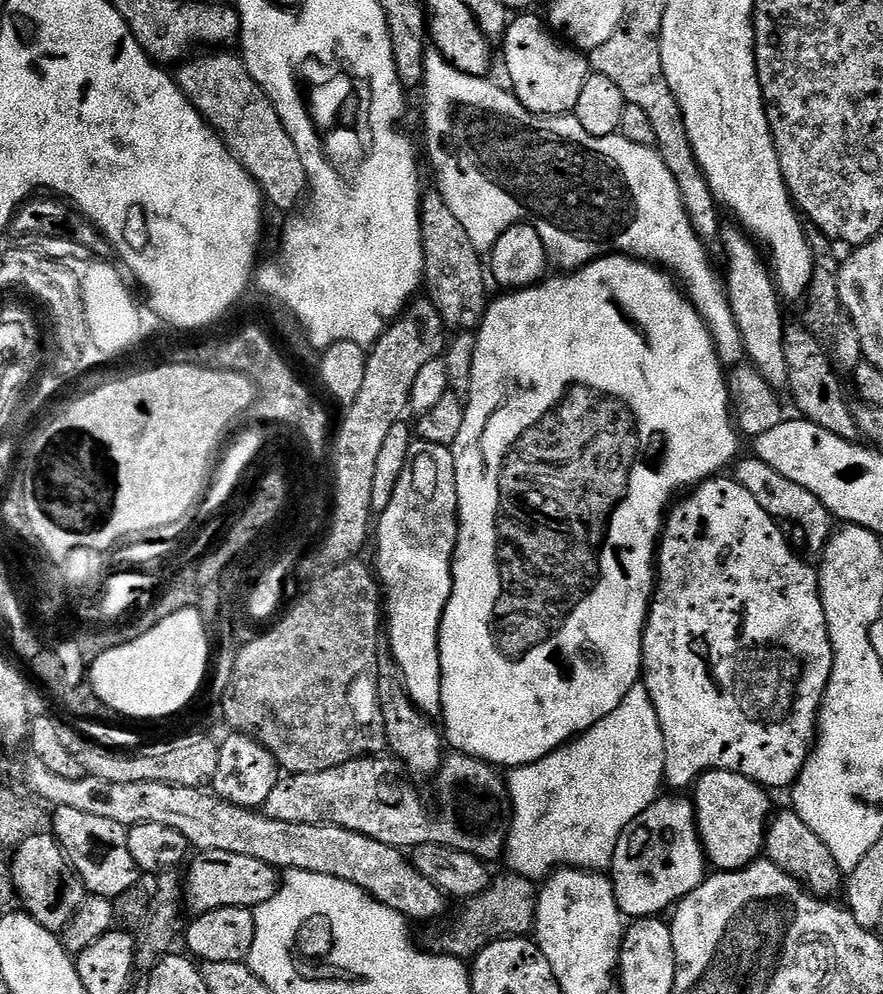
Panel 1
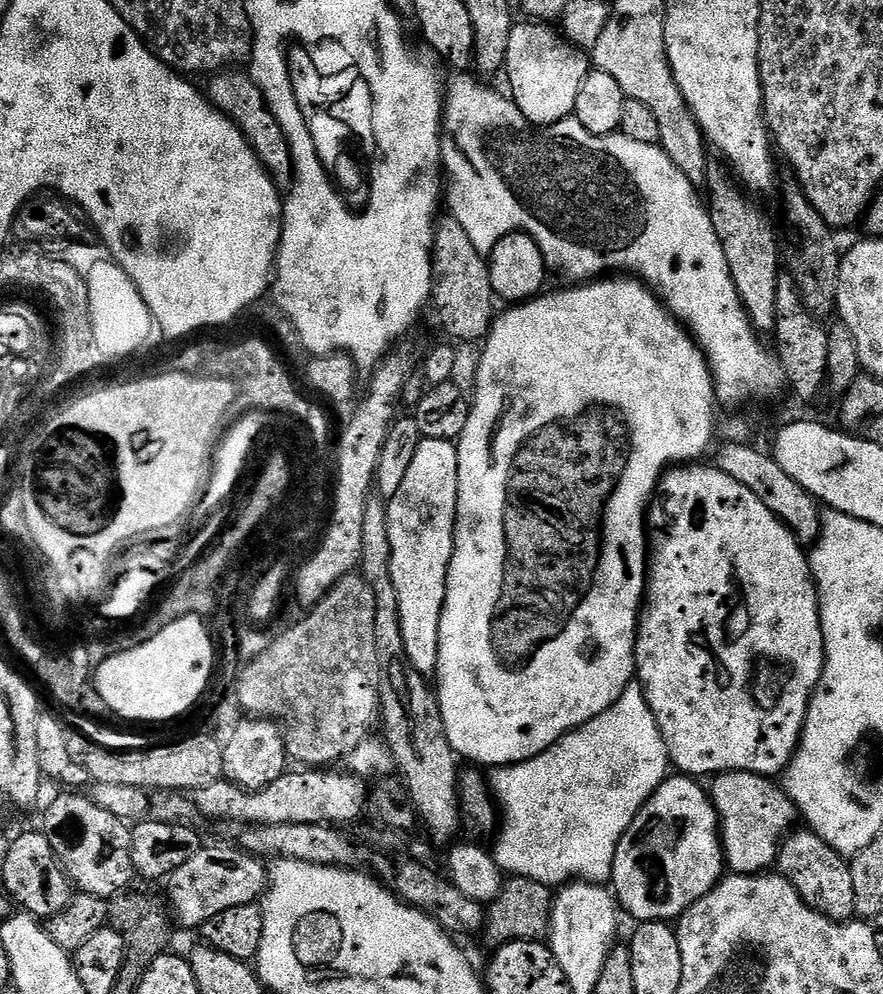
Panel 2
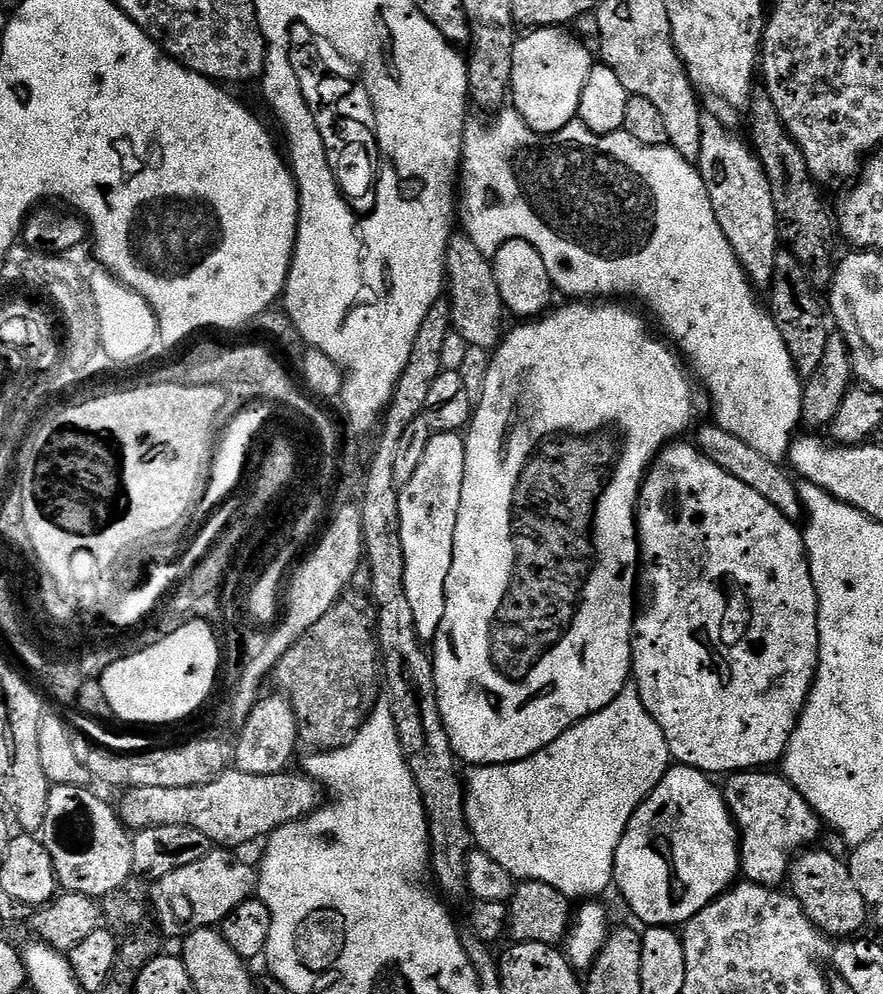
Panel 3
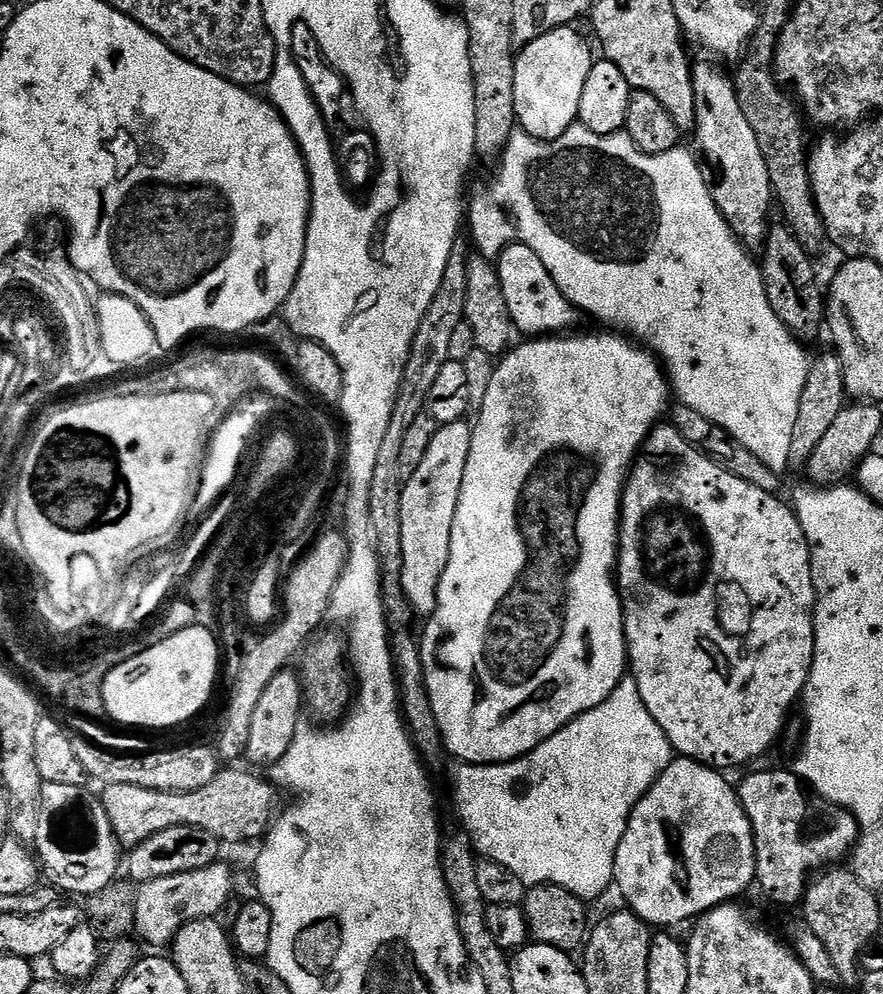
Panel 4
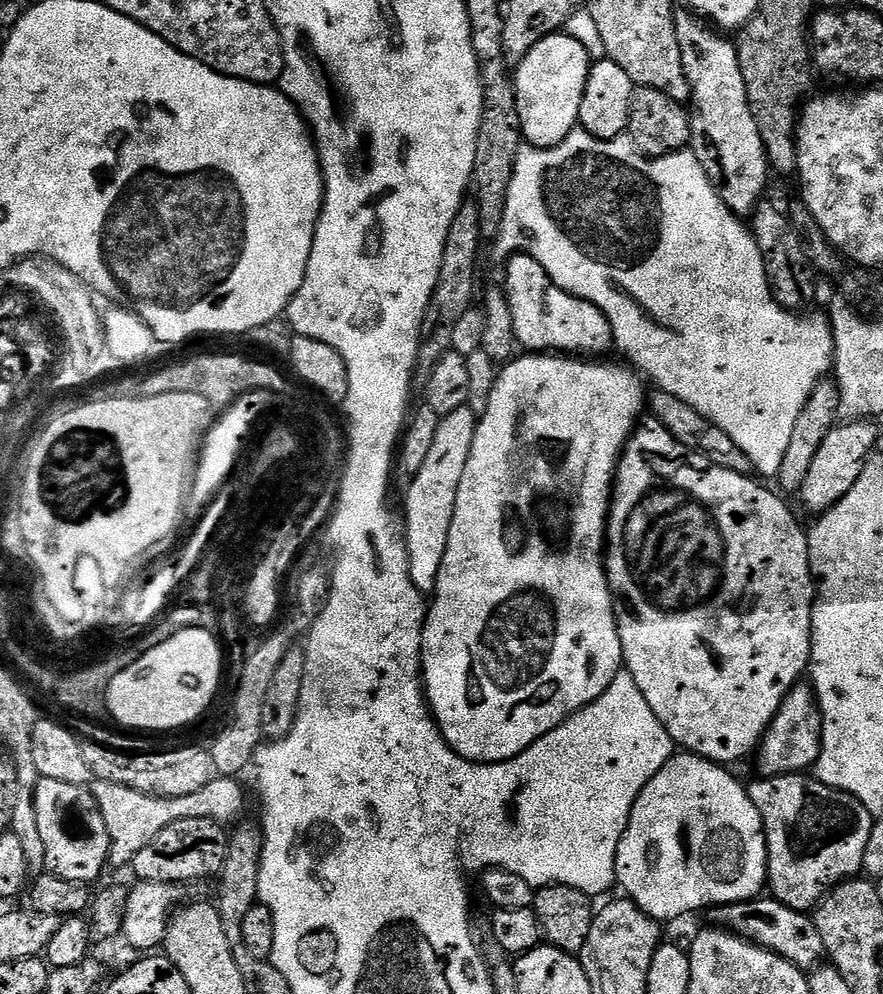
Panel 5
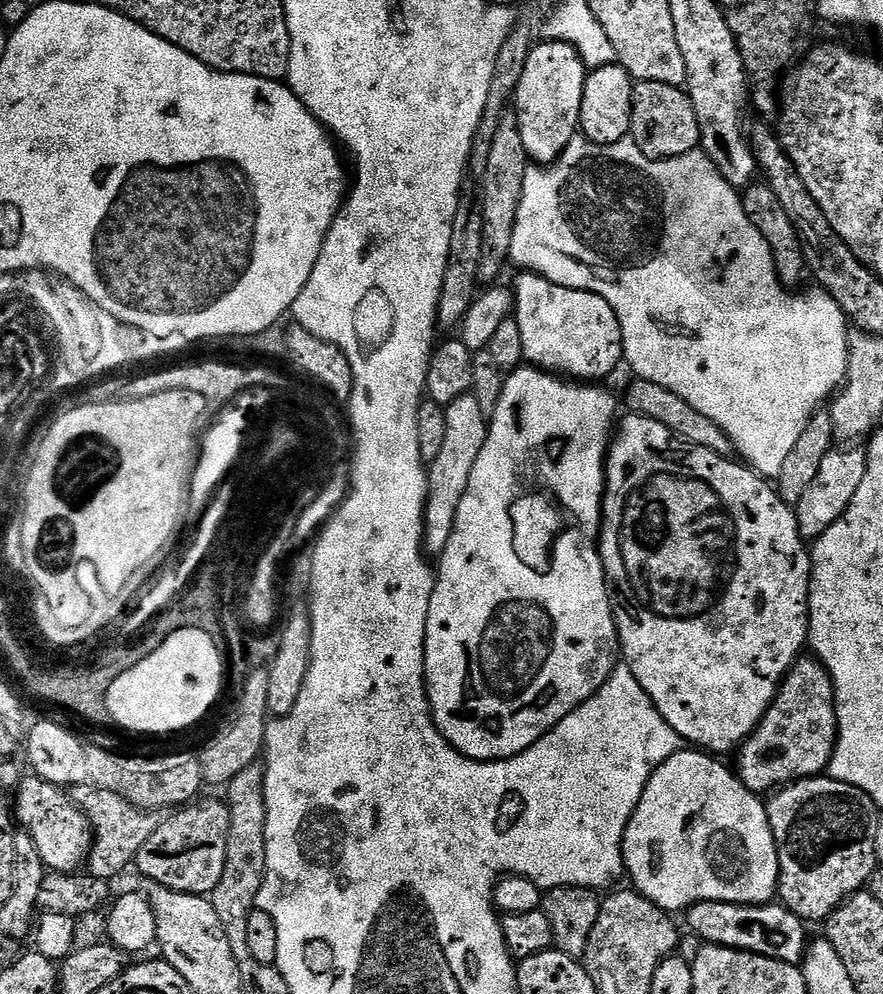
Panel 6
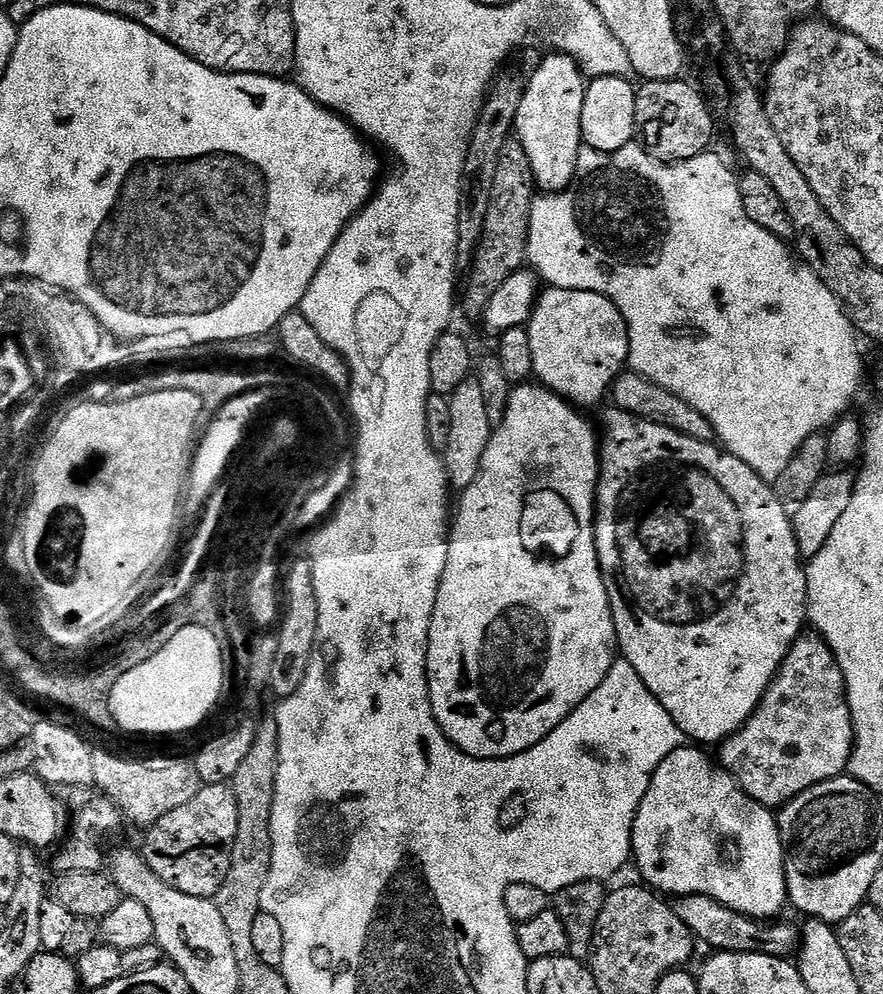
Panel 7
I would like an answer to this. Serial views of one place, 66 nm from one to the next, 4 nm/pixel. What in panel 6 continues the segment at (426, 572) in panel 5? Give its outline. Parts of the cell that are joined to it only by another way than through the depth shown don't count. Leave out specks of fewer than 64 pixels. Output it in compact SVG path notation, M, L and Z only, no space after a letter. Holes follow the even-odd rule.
M471 394L450 402L444 413L446 438L442 442L442 452L430 462L428 468L428 503L424 506L424 546L432 554L443 552L450 542L458 506L470 482L470 470L474 470L474 462L478 462L478 454L482 454L490 423L489 417L482 414L482 406L478 406Z

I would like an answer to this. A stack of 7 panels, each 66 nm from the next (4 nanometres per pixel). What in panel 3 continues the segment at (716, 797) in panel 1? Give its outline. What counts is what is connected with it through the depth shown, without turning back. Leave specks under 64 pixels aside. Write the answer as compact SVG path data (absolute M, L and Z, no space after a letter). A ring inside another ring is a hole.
M749 770L729 775L728 785L725 783L722 791L740 830L740 870L743 879L763 888L779 889L788 879L794 853L805 846L815 845L812 843L820 836L822 821L806 798L794 790L792 783L779 771L772 771L776 770Z

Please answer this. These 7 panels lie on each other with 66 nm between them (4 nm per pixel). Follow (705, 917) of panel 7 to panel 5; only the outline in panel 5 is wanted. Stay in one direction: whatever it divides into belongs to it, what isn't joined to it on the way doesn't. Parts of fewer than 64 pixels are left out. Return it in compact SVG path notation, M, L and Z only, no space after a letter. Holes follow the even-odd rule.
M764 896L736 904L721 904L711 909L708 916L713 925L778 954L800 971L813 971L825 959L825 946L812 918L807 913L782 906L771 897Z

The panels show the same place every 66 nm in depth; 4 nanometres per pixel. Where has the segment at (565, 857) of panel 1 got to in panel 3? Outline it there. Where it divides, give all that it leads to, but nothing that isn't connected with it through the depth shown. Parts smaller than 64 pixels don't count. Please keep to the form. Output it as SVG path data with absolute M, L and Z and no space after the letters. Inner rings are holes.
M626 686L618 694L618 698L614 698L614 702L610 702L610 706L606 706L602 710L590 714L586 719L578 721L574 726L570 726L570 730L566 730L566 734L554 738L554 742L550 742L550 746L538 750L530 758L522 758L518 762L510 762L509 764L476 766L469 771L472 773L466 776L464 809L468 815L468 825L472 828L475 847L481 852L490 854L490 858L494 858L494 862L504 864L506 870L515 874L521 881L541 880L550 886L559 888L560 893L569 898L577 898L576 896L600 898L600 895L607 888L613 887L612 871L616 861L618 842L622 842L622 834L626 830L630 818L636 813L641 802L650 795L652 788L658 786L658 782L662 782L662 778L667 774L672 763L672 755L668 749L663 730L658 726L658 722L654 722L654 718L646 710L646 706L642 706L642 698L636 687Z

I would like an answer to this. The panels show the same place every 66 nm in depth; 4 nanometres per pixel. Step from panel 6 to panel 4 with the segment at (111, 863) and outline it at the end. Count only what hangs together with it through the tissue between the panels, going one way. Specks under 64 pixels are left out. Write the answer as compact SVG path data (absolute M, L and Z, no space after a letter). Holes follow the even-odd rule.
M240 766L225 767L214 778L214 782L206 782L206 786L189 792L167 792L166 790L150 790L146 786L130 786L126 782L106 784L102 788L102 799L106 818L110 818L110 826L114 830L116 840L121 849L137 848L146 838L154 838L154 834L162 834L162 830L170 830L174 826L198 826L202 830L210 830L225 845L240 844L243 840L259 841L267 833L274 817L277 815L276 792L271 779L263 780L252 772L243 772Z

